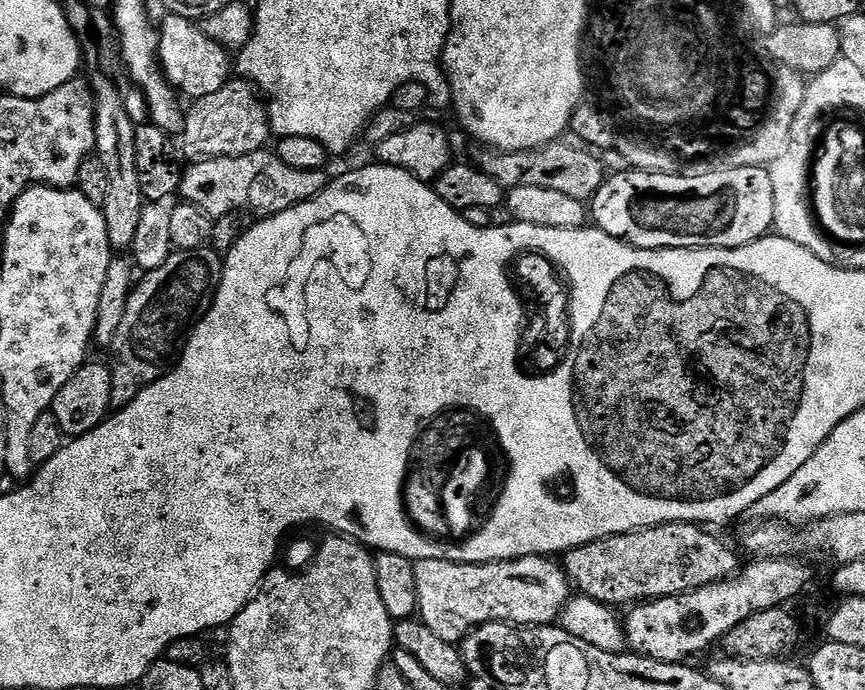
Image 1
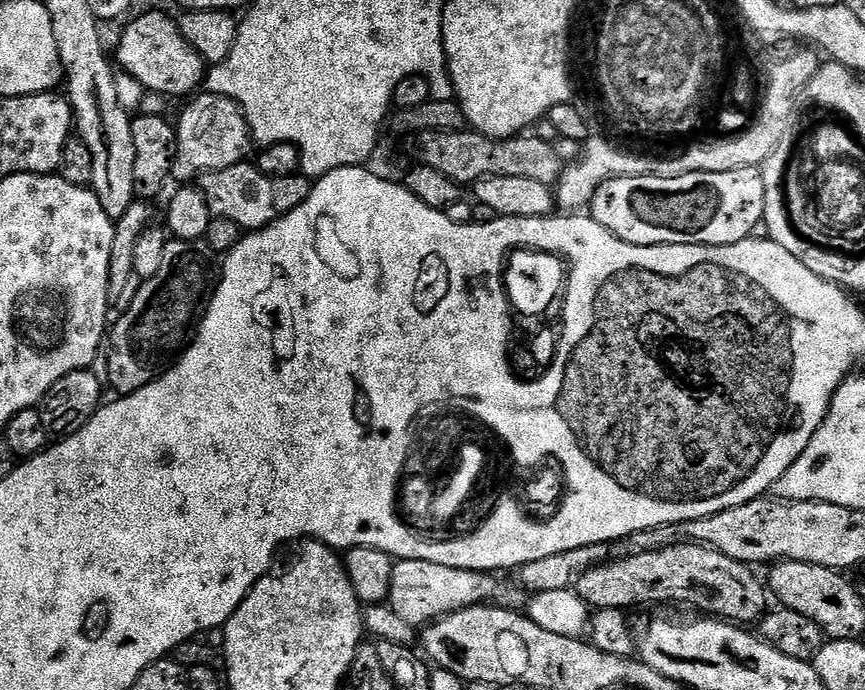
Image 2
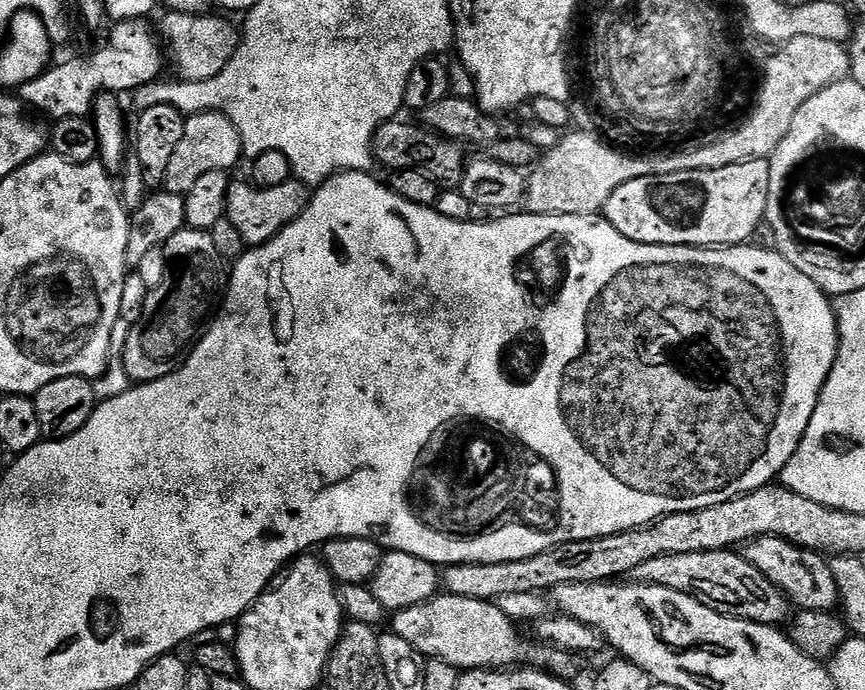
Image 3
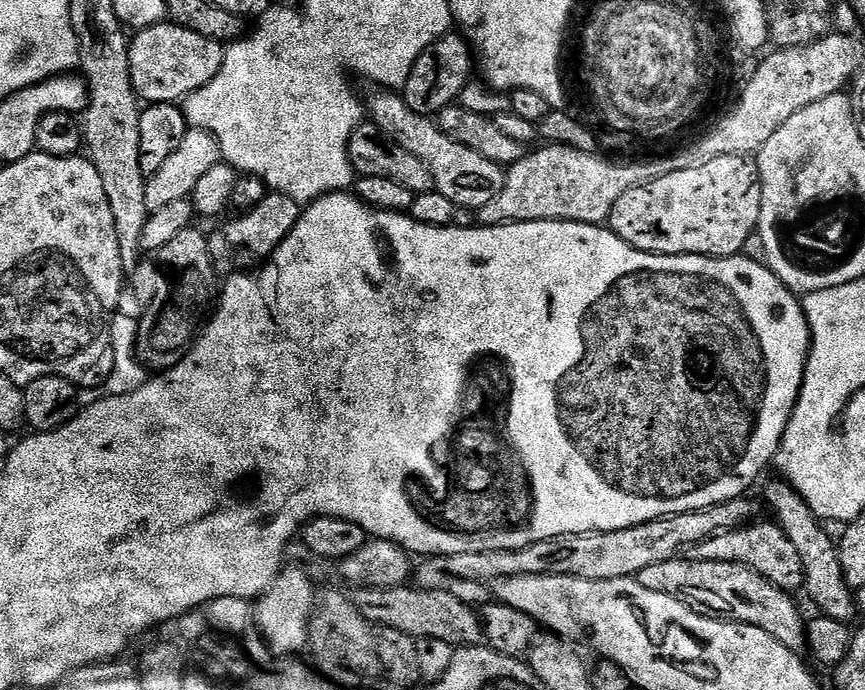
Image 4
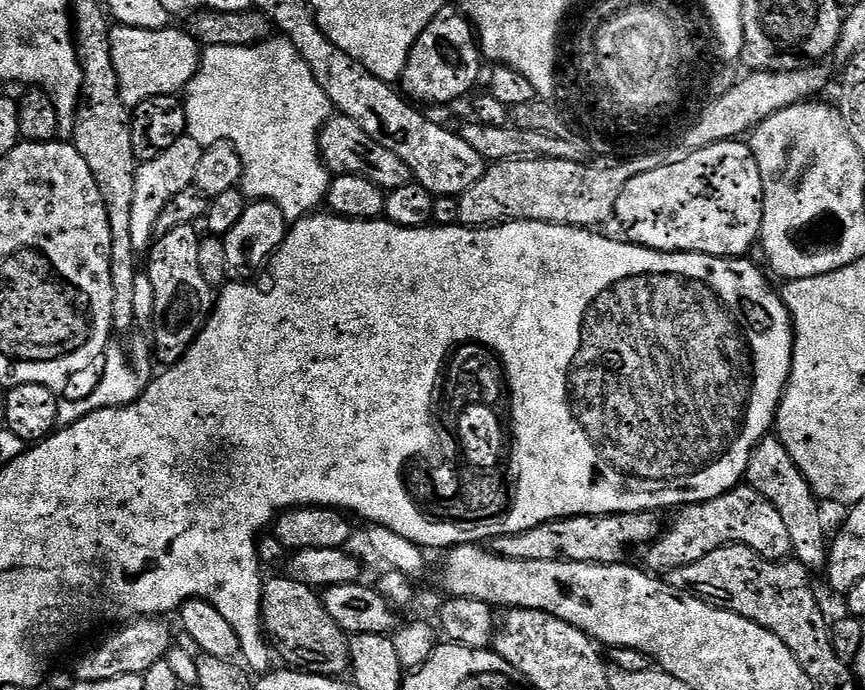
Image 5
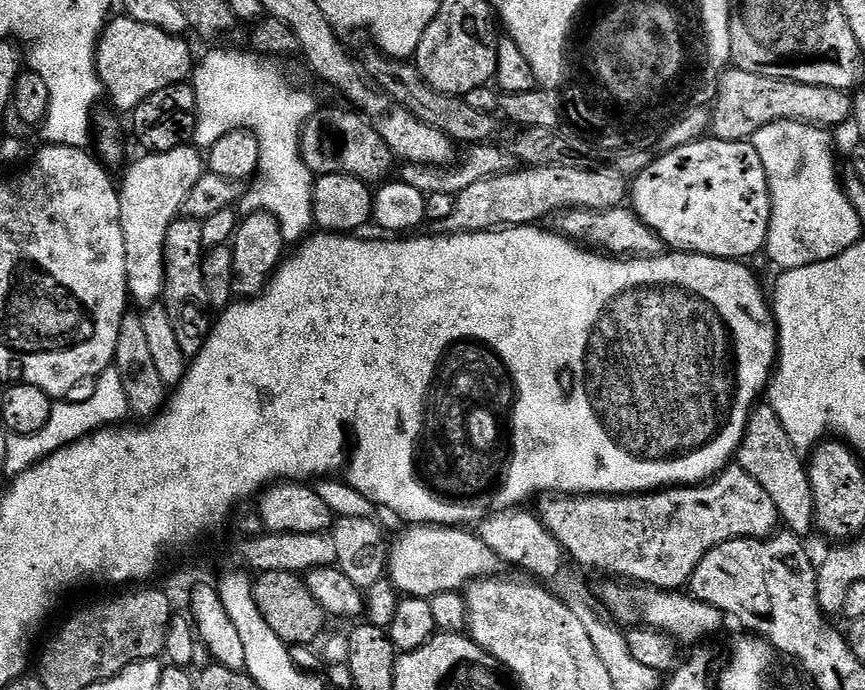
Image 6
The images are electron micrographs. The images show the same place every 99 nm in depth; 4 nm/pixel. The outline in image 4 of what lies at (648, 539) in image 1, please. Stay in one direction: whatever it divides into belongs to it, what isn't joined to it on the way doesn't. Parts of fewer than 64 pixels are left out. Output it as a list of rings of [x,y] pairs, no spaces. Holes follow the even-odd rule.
[[[684,559],[667,560],[648,568],[644,573],[645,581],[669,592],[671,596],[687,598],[713,613],[723,614],[741,624],[764,628],[777,636],[783,644],[800,646],[800,643],[805,643],[806,616],[800,613],[800,608],[789,589],[780,588],[748,564]]]

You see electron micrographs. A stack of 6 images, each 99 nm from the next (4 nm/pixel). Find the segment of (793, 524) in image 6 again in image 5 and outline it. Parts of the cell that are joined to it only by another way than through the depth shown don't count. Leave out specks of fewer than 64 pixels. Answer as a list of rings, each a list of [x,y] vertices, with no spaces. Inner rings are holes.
[[[775,435],[765,436],[752,452],[748,467],[747,483],[758,494],[762,494],[782,514],[786,521],[786,530],[790,530],[790,540],[795,559],[805,568],[823,569],[830,559],[830,540],[824,537],[824,520],[820,517],[821,501],[818,499],[808,479],[798,470],[794,458],[786,450],[786,446]]]

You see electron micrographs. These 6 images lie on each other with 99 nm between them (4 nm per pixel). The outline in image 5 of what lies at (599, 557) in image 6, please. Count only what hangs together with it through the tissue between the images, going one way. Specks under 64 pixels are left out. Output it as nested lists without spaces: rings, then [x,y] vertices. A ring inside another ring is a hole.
[[[751,486],[731,488],[726,494],[701,504],[683,505],[675,516],[676,521],[669,528],[667,525],[643,553],[643,563],[653,573],[667,574],[690,562],[698,562],[698,558],[706,558],[706,554],[726,544],[745,544],[768,560],[787,560],[793,555],[790,530],[786,530],[782,514],[778,514],[775,506]]]

